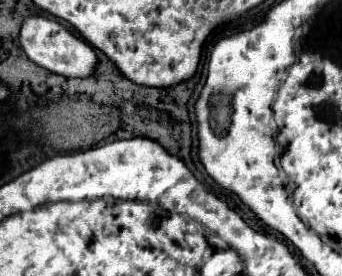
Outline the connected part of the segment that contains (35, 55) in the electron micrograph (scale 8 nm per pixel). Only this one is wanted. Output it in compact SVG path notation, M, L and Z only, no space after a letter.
M30 16L24 20L20 30L20 44L32 62L66 78L90 78L98 64L98 56L90 44L76 38L64 26L44 16Z

